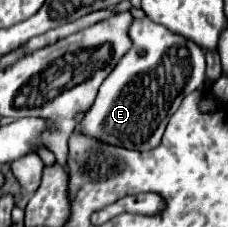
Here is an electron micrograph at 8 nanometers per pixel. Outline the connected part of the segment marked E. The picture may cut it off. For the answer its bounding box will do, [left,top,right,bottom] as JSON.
[76,19,206,151]

